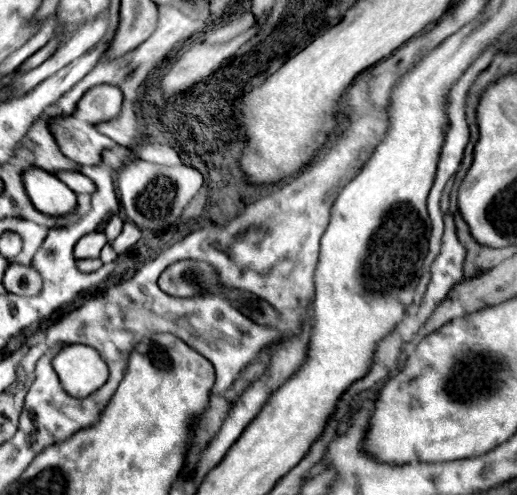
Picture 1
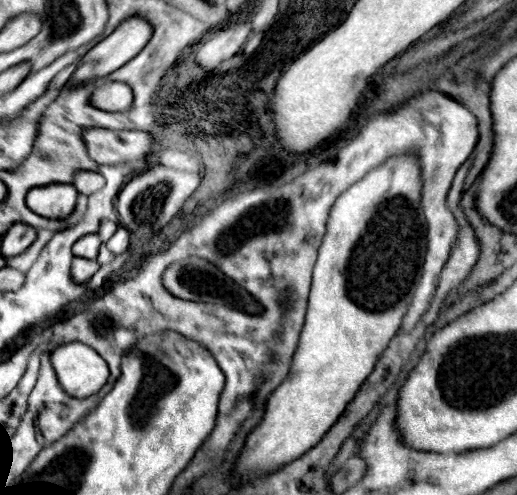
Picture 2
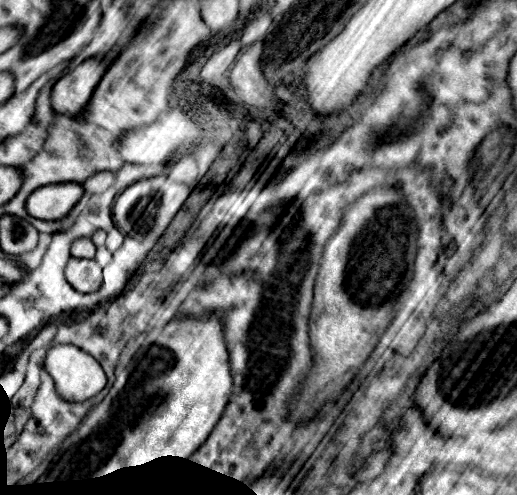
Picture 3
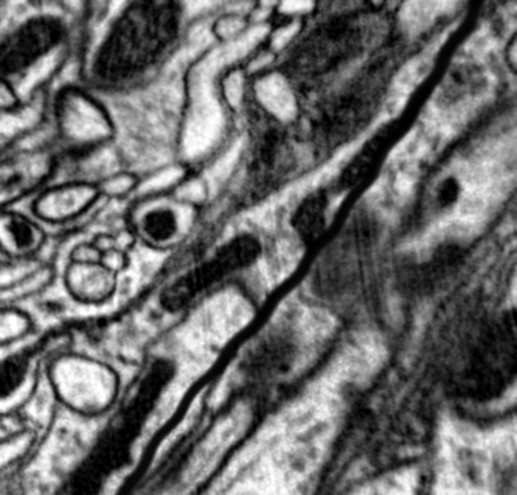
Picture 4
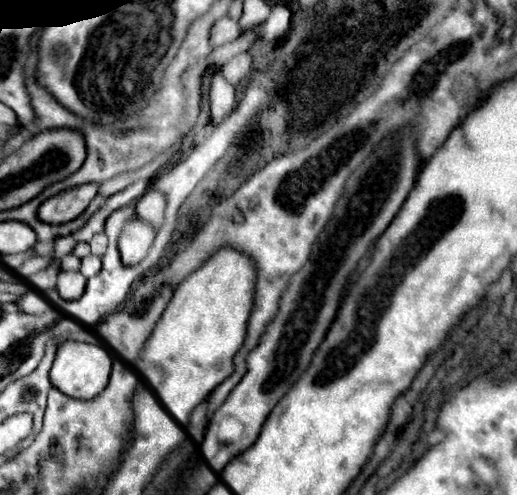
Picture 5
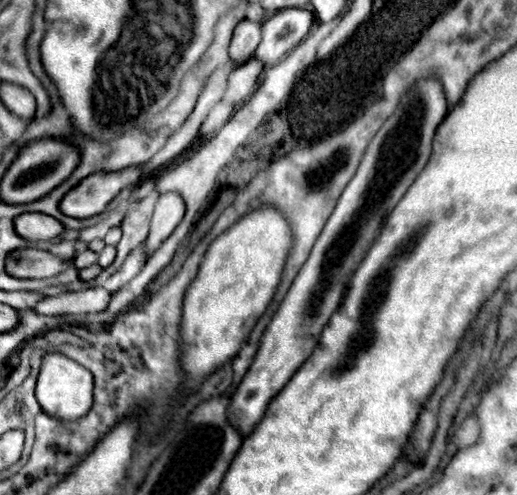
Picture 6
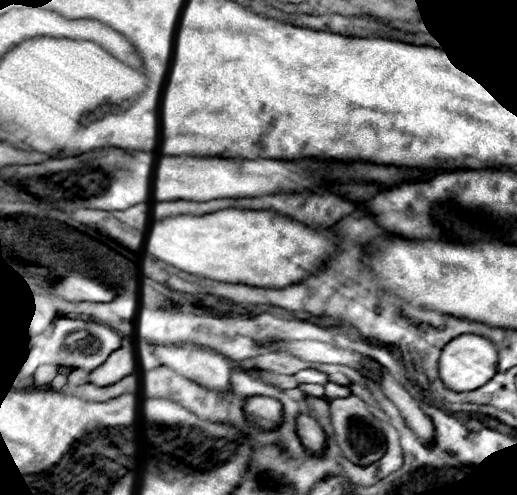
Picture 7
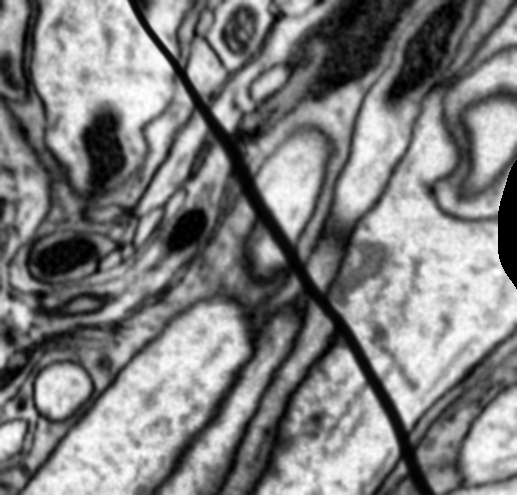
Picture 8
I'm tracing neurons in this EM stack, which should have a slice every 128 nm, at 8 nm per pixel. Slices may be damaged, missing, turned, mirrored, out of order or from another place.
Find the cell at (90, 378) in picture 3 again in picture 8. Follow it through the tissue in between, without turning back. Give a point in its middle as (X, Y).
(61, 390)

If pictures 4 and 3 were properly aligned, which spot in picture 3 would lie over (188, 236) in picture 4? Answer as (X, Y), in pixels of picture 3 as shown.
(168, 232)

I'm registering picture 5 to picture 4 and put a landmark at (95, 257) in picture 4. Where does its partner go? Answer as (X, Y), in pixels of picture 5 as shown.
(76, 263)

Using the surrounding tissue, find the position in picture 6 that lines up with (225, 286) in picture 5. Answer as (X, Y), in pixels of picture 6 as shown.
(233, 291)

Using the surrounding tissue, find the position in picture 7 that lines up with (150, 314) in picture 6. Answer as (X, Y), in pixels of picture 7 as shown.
(349, 315)

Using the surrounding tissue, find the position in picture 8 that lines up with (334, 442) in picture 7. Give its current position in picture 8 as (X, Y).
(57, 232)

